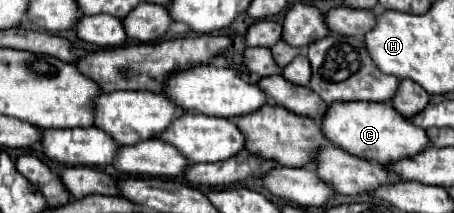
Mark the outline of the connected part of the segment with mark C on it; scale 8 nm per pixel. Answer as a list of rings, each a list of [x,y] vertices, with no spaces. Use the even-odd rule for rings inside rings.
[[[333,102],[327,106],[327,112],[319,120],[323,136],[337,148],[379,164],[389,164],[399,158],[413,156],[427,148],[425,130],[413,126],[407,118],[399,116],[389,102]]]

